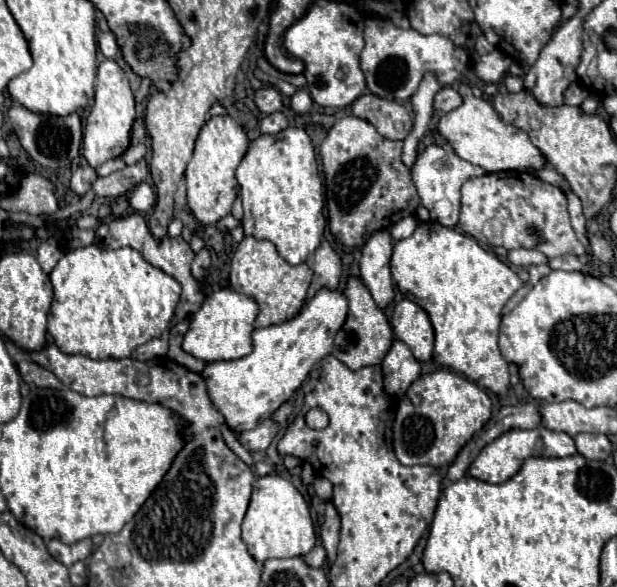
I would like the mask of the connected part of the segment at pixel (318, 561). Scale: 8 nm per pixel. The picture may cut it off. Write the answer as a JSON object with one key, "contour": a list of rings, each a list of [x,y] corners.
{"contour":[[[322,545],[314,547],[308,555],[304,555],[304,561],[310,567],[324,567],[324,563],[326,563],[326,551],[324,551],[324,547]]]}

